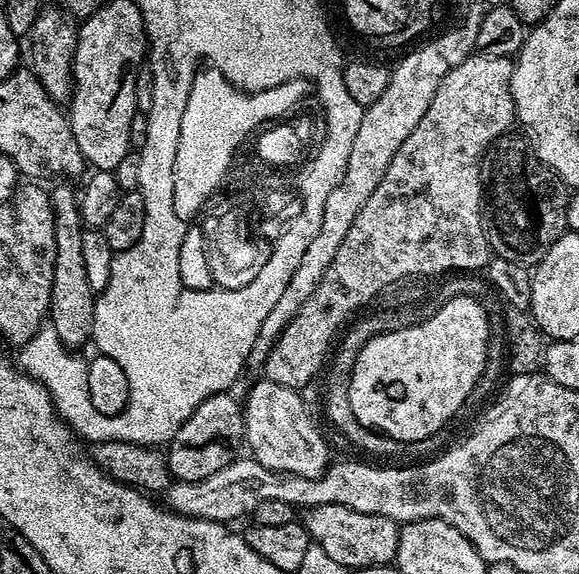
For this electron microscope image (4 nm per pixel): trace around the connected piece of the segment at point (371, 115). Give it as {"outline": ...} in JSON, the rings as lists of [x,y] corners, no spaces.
{"outline":[[[475,16],[470,18],[471,24],[467,24],[467,28],[452,27],[452,32],[441,33],[436,40],[431,40],[428,44],[421,45],[416,52],[409,53],[396,68],[392,67],[385,94],[381,94],[377,102],[364,107],[361,127],[357,129],[357,138],[353,138],[353,150],[349,150],[345,174],[325,202],[325,214],[321,214],[321,230],[317,230],[317,238],[309,242],[309,250],[305,250],[301,262],[297,262],[297,270],[293,270],[293,278],[289,278],[289,286],[285,286],[281,298],[277,298],[253,340],[249,358],[246,359],[250,371],[264,369],[269,354],[289,322],[300,313],[301,306],[309,302],[313,290],[317,290],[317,286],[325,278],[325,270],[329,270],[329,262],[333,262],[341,242],[345,242],[349,226],[353,226],[357,214],[361,214],[361,206],[369,202],[373,190],[377,190],[377,182],[385,178],[385,170],[389,170],[389,162],[393,162],[397,150],[401,150],[401,142],[405,142],[405,138],[413,134],[417,122],[421,122],[425,110],[429,110],[429,102],[433,102],[433,94],[437,94],[441,78],[445,78],[445,74],[449,74],[453,66],[461,66],[461,62],[468,60],[475,52]]]}

